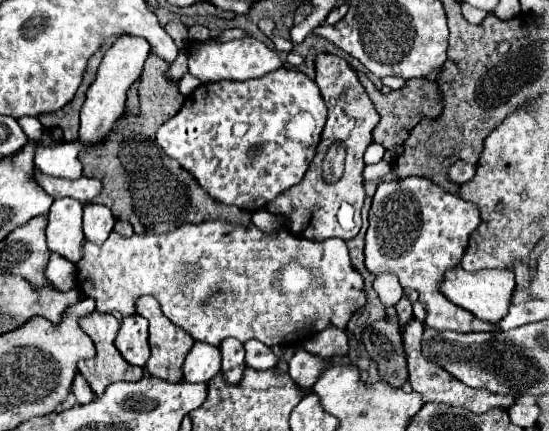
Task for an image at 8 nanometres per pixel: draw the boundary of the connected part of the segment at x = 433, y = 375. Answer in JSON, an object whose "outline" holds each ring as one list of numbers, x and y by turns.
{"outline":[[410,320,408,326,404,328,404,348,406,348,406,360,408,360,408,382,412,384,412,388,422,396,424,402,434,402,434,404,448,404,448,406,462,406,474,414,482,414,488,412,492,408,510,408,514,398,512,396,498,396,498,394,490,394,486,390,476,390,470,388,462,382,458,382,454,376,446,374,446,370,430,364,424,356,422,356,421,340,424,331,424,324,419,320]]}

